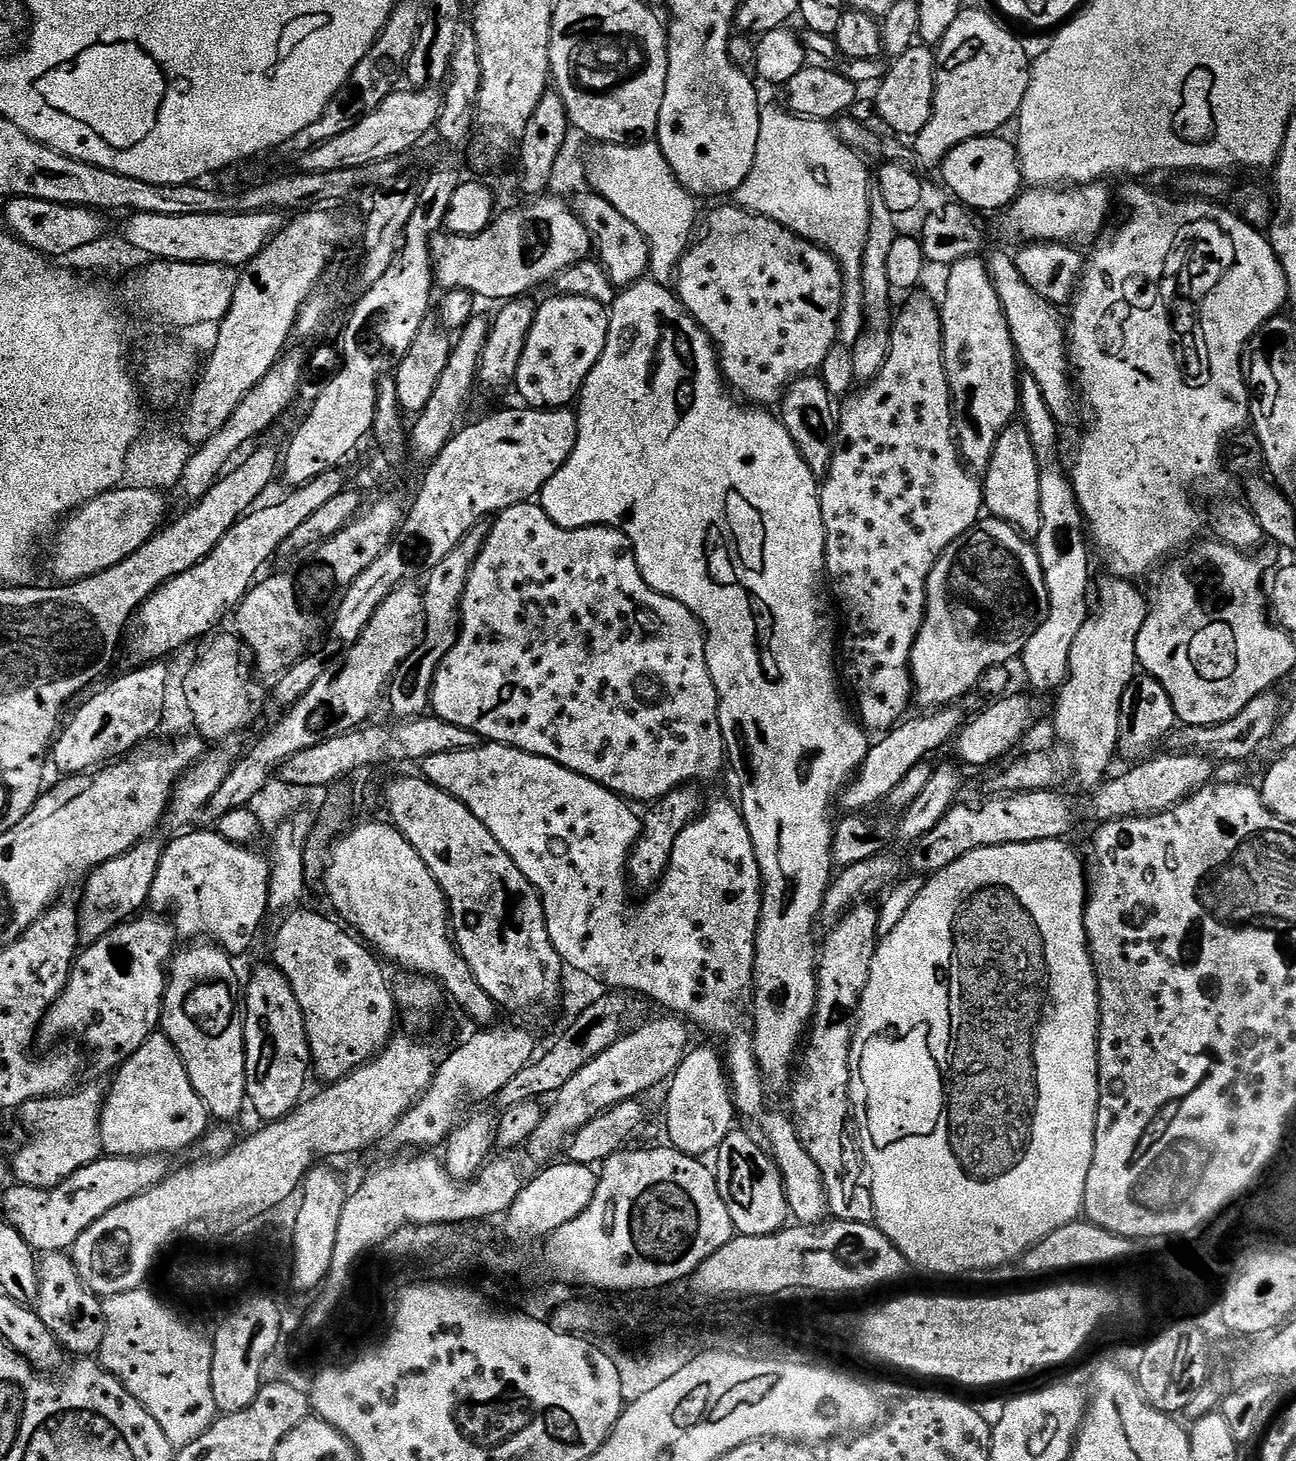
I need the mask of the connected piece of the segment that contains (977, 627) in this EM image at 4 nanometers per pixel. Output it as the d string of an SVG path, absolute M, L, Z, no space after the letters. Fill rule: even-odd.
M995 518L977 520L973 528L966 530L966 534L962 534L957 540L950 542L950 546L938 558L936 565L932 567L932 573L928 579L928 589L926 590L926 602L924 603L924 621L912 647L912 659L910 661L915 703L917 705L920 703L921 709L931 710L941 706L950 706L960 701L958 699L977 687L984 670L995 664L1007 665L1015 656L1017 659L1023 653L1024 641L1030 638L1030 634L1034 634L1034 630L1038 630L1038 626L1042 626L1047 613L1048 591L1044 585L1042 566L1038 562L1038 554L1035 547L1021 533L1017 532L1011 524L1004 520Z

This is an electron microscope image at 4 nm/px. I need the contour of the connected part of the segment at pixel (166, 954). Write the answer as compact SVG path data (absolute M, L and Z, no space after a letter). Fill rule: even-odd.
M137 915L111 929L104 937L89 943L77 955L64 993L48 1007L42 1021L42 1032L48 1036L64 1036L67 1032L80 1032L86 1043L96 1051L96 1064L102 1071L111 1073L119 1069L125 1059L135 1054L153 1035L154 1025L160 1020L161 1003L166 987L166 965L173 955L172 942L175 929L163 915Z

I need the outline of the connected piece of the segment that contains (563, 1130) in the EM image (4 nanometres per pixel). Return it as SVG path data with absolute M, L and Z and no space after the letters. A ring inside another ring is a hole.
M675 1015L662 1016L661 1020L652 1020L632 1033L629 1031L621 1035L609 1048L602 1050L598 1058L586 1062L586 1066L582 1066L582 1070L578 1070L570 1082L566 1082L566 1086L555 1093L556 1110L547 1109L543 1113L540 1125L524 1145L524 1151L532 1161L541 1164L551 1161L554 1158L552 1156L563 1144L565 1147L566 1141L575 1135L582 1124L589 1124L602 1113L609 1112L615 1104L643 1097L643 1092L671 1080L684 1061L684 1053L690 1048L688 1028L682 1021L675 1020Z

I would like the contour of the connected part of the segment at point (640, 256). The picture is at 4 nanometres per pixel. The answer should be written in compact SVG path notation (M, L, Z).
M591 190L572 196L570 203L582 226L586 226L588 239L594 249L594 258L615 288L623 290L629 284L635 284L649 275L650 246L642 231L638 230L621 211L616 210L599 193Z

